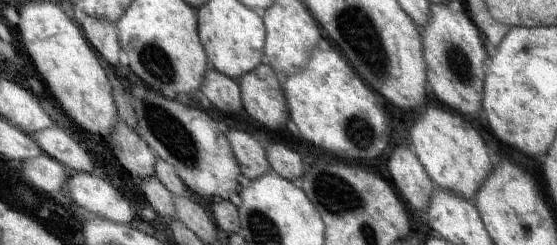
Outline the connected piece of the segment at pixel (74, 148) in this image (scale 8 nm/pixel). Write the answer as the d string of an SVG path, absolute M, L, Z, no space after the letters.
M58 126L31 134L43 153L55 158L76 172L92 172L94 164L90 156L74 139Z

